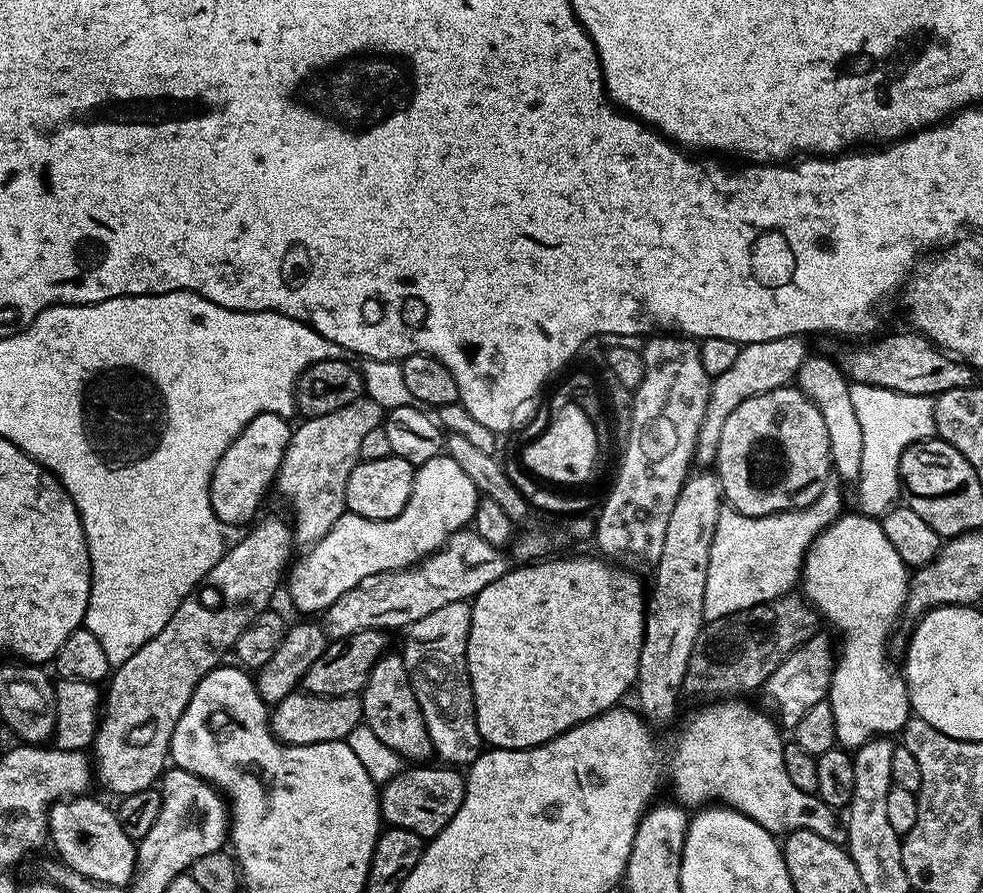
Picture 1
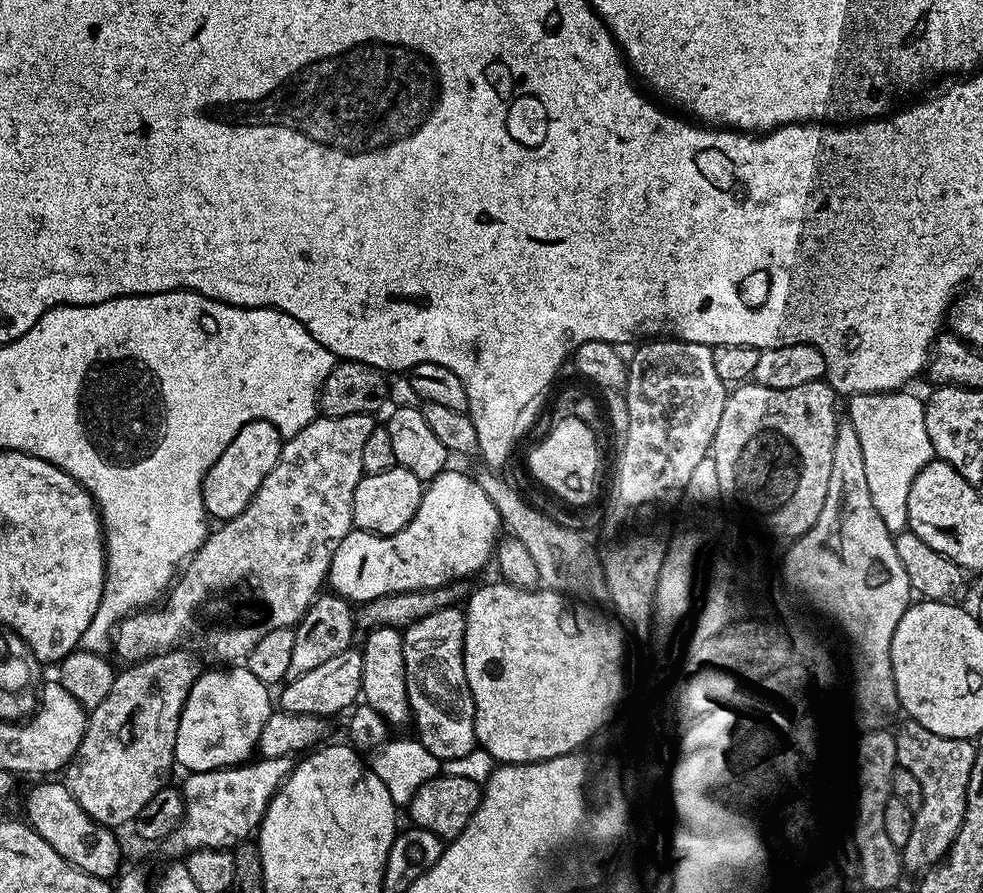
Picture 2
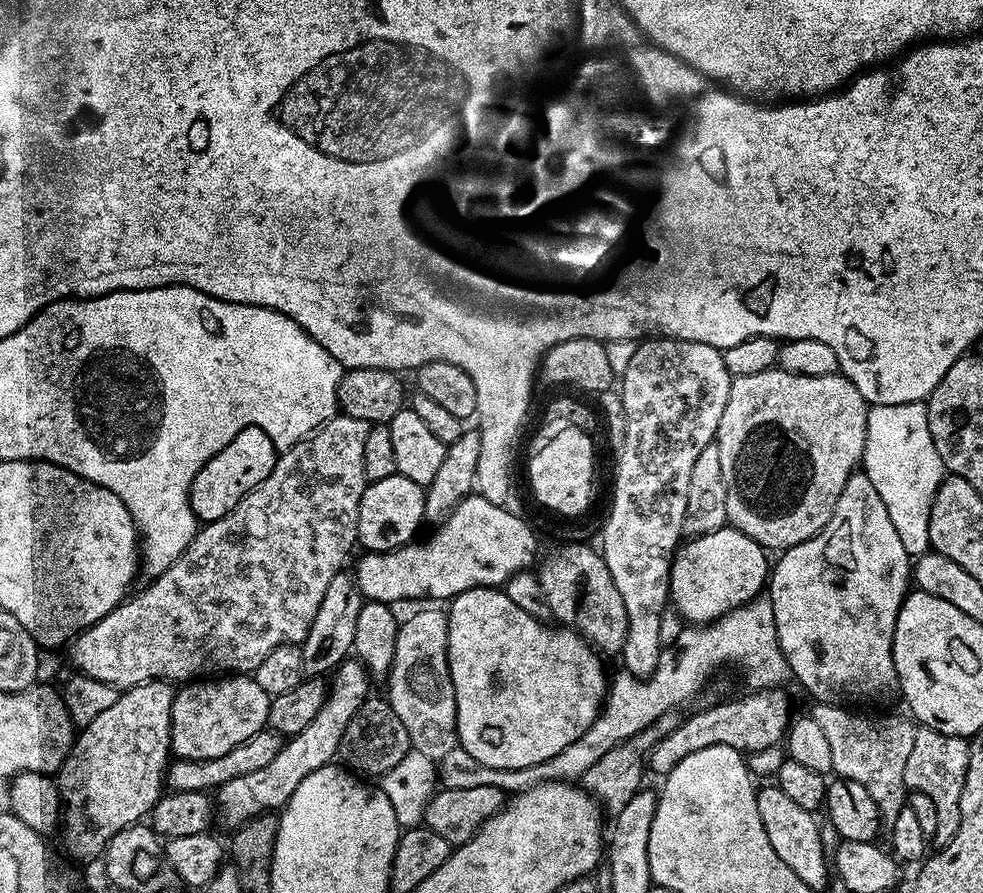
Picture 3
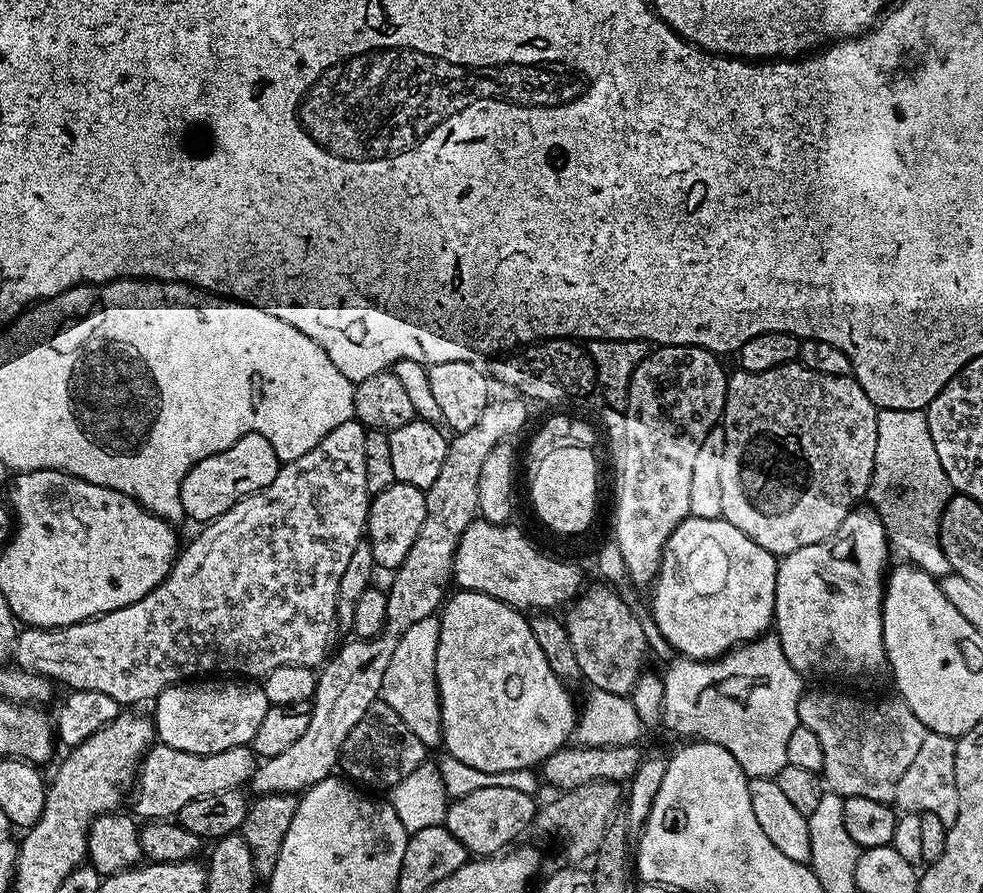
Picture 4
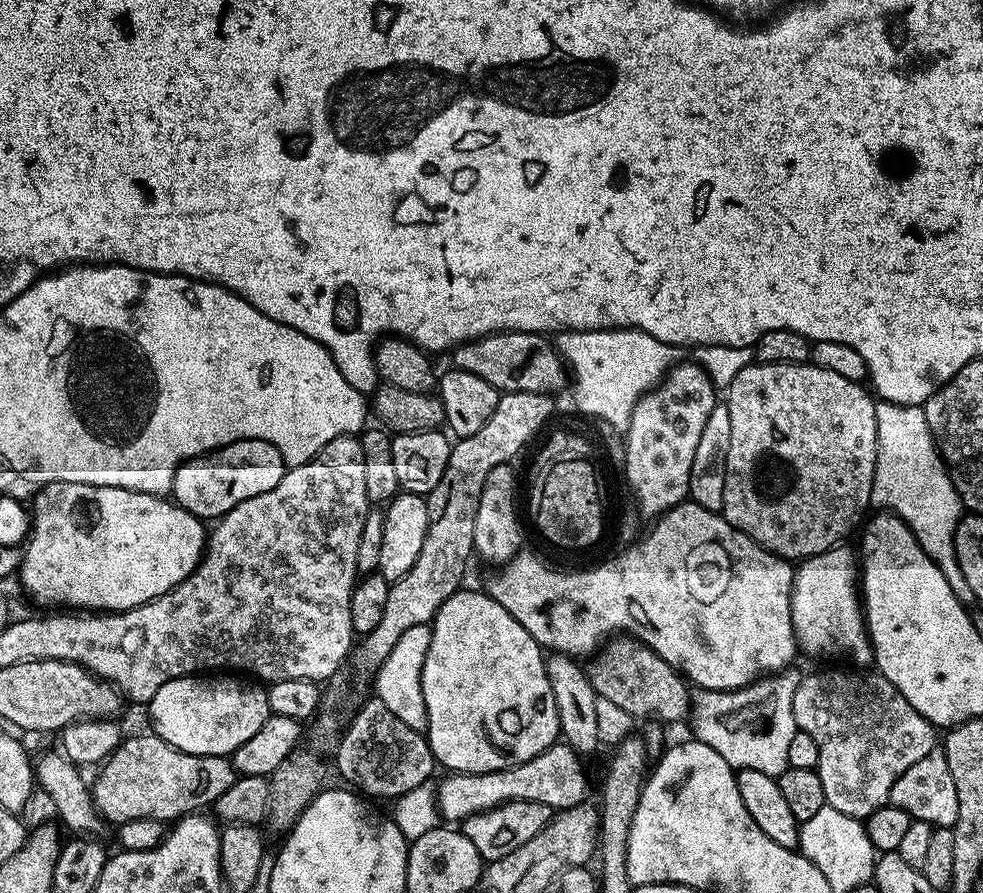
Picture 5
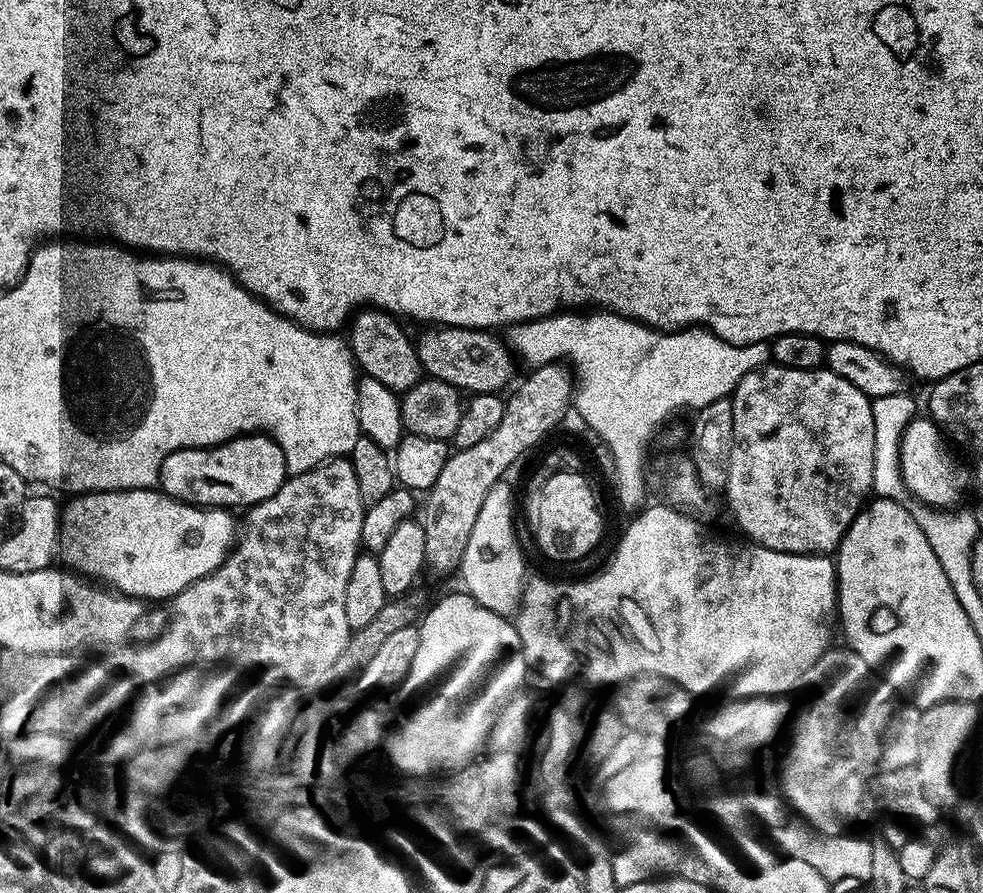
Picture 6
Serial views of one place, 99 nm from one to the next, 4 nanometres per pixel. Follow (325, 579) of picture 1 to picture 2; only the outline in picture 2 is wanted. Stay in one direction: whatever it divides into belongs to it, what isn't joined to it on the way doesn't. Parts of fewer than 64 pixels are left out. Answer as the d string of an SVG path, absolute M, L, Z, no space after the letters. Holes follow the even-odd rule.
M452 471L439 472L433 480L427 481L414 518L410 518L398 534L379 536L353 530L342 538L328 567L327 583L330 588L332 584L331 591L335 595L349 602L367 602L399 592L427 592L451 585L456 582L452 580L460 580L463 576L472 576L487 560L489 563L493 559L496 542L502 532L498 510L494 510L494 502L486 498L486 490L482 490L471 475Z

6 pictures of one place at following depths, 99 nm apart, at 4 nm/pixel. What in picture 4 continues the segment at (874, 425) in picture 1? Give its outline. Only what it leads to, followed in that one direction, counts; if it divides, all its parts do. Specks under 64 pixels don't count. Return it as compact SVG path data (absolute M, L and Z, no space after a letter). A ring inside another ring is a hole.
M883 409L877 415L878 446L876 447L876 469L872 475L870 504L876 509L884 529L888 531L891 547L901 552L907 563L914 564L926 574L937 578L952 572L950 562L940 545L940 519L948 505L954 489L948 483L946 470L938 462L938 450L934 450L934 438L930 438L928 418L923 411Z

